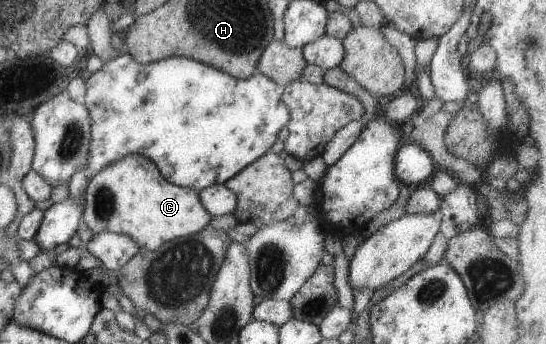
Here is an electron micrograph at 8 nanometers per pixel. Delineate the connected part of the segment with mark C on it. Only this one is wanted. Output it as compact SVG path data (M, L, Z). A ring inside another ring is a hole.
M126 154L90 178L81 215L92 234L124 234L134 244L138 242L136 246L146 252L156 250L164 242L196 234L211 219L210 214L200 206L196 191L170 184L162 178L154 162L140 154Z

